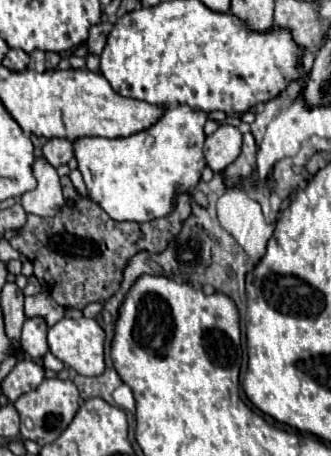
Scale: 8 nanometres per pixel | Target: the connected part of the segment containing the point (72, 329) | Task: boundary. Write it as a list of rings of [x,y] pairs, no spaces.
[[[63,317],[49,329],[47,343],[49,351],[79,375],[101,375],[105,369],[105,331],[95,319]]]

